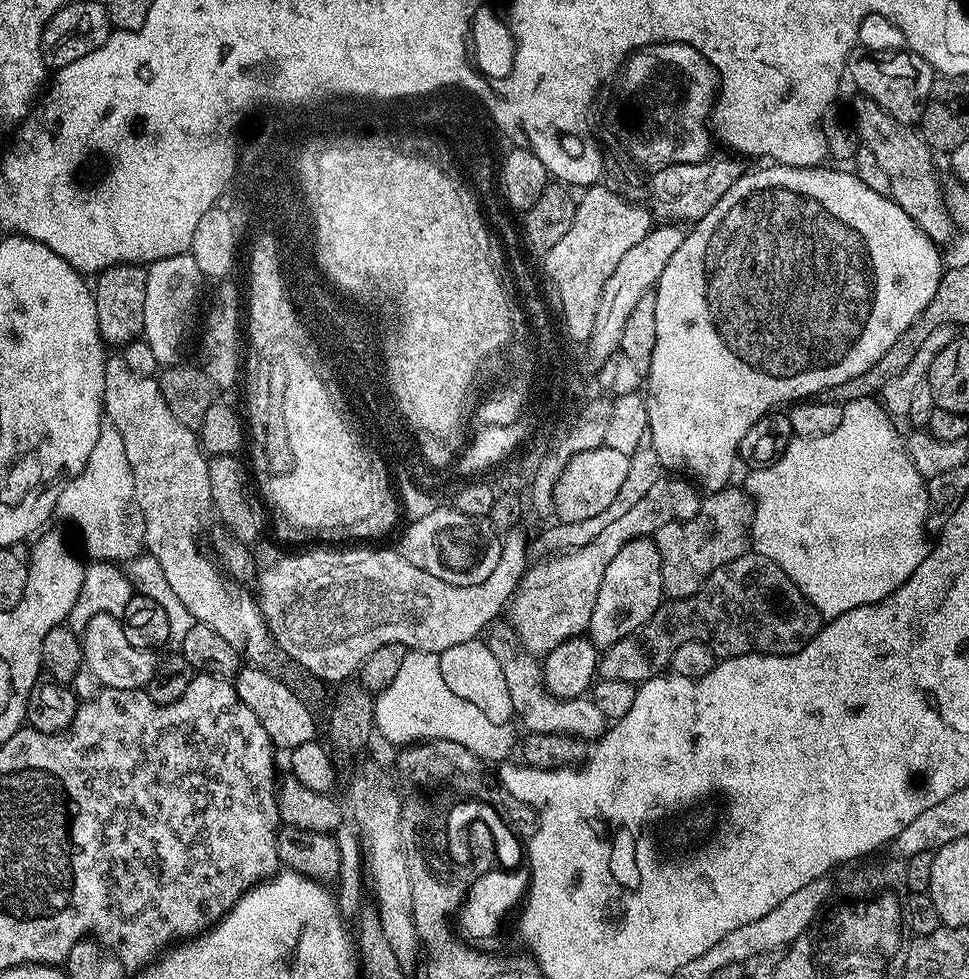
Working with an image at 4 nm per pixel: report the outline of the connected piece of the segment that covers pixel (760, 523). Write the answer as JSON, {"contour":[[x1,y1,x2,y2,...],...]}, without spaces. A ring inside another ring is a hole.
{"contour":[[873,399,855,400,843,410,838,430,818,438,796,436,774,463,749,471,746,483,748,495,756,499,751,551,774,561,824,618,894,594,930,551,926,477,908,457,905,437,892,425,893,417]]}

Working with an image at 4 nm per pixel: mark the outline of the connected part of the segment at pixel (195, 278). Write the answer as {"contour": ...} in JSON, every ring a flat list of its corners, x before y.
{"contour":[[190,254,171,256,155,260,147,265,146,314,142,339,154,350,157,365,172,366,181,358,180,347,188,336,188,327,196,316,200,304,200,287,205,287,206,279,198,270,198,262]]}

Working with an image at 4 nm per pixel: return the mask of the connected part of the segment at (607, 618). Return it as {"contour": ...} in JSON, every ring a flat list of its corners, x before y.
{"contour":[[637,538,626,542,614,554,610,566,606,566,606,574,602,574,602,587,598,590,598,602,594,602,594,614,590,614,587,635,597,649,609,648,618,638,626,638,626,634,647,622,664,599,662,566,655,539]]}

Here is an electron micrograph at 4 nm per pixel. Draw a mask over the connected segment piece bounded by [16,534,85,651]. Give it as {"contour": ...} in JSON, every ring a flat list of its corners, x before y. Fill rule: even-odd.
{"contour":[[47,534,41,541,31,545,31,561,28,565,28,577,26,578,26,594,24,600,18,602,16,608,32,608,36,626,40,626,44,632,36,632,36,649,42,650,42,638,50,634,50,630,61,627,67,621,75,599,82,588,85,565,79,564,72,557,70,549,64,545,60,536]]}

